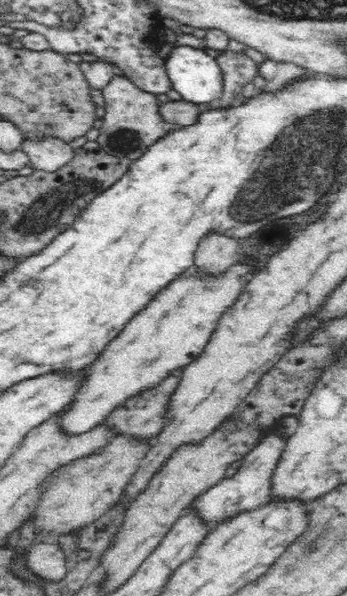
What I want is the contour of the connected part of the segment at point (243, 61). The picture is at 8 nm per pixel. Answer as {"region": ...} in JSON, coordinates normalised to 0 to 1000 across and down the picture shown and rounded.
{"region":[[[643,84],[617,97],[637,114],[646,139],[640,163],[622,171],[622,178],[646,181],[663,178],[677,161],[695,156],[712,139],[726,136],[744,122],[746,109],[700,87]]]}

